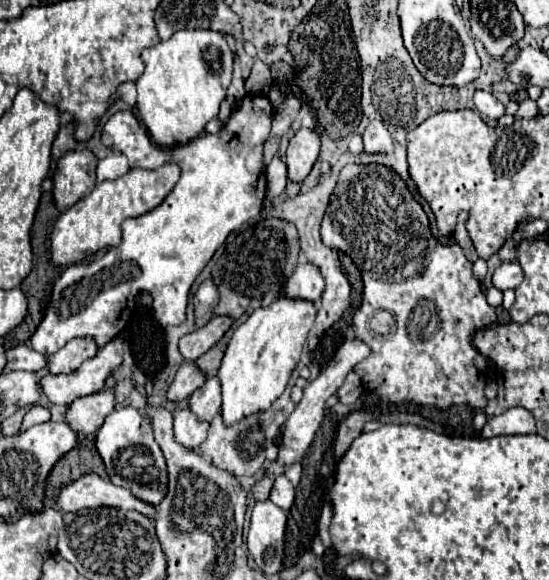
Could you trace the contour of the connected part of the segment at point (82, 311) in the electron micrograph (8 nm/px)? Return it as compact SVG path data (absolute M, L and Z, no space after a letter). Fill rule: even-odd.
M250 96L242 100L238 108L234 108L230 120L218 134L200 134L182 146L160 148L152 142L146 128L140 124L132 110L116 112L102 124L102 144L120 150L128 156L130 168L154 170L164 162L178 162L182 168L180 182L174 186L168 198L154 210L126 218L122 222L122 244L116 248L108 248L108 252L90 264L74 264L66 268L66 272L58 278L52 290L52 302L46 310L46 316L34 336L30 338L30 346L46 356L58 352L68 340L76 336L92 336L98 346L108 344L116 334L120 334L120 316L126 308L128 296L136 296L140 291L150 291L153 297L152 310L157 322L166 327L171 324L182 324L186 320L188 294L196 280L196 276L204 270L208 260L214 256L216 248L224 244L228 234L240 228L244 222L252 220L252 214L258 216L262 210L262 202L266 198L266 164L264 164L264 142L270 136L272 124L272 102L268 96Z

